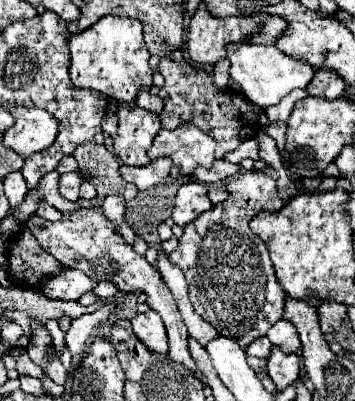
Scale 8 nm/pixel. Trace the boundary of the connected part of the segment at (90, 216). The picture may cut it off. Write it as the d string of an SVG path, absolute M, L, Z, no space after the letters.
M82 208L78 212L64 214L64 218L60 222L50 222L50 220L33 214L25 225L32 230L38 244L48 254L52 254L58 262L66 264L68 268L78 268L94 280L112 280L124 292L130 292L130 290L134 290L134 286L138 286L148 296L148 300L146 300L148 306L154 312L158 312L160 318L164 320L164 326L168 332L168 344L170 344L168 358L172 362L180 362L190 372L198 370L196 360L192 358L192 354L188 350L188 332L186 332L186 326L180 318L180 312L176 308L176 300L174 300L170 288L162 280L160 272L156 268L152 268L144 256L136 254L124 242L116 224L112 224L110 220L106 220L102 216L102 208Z

